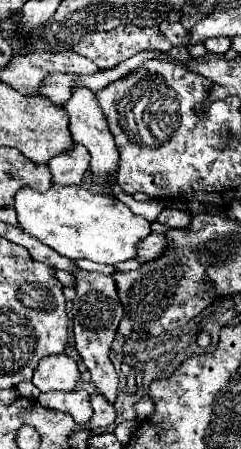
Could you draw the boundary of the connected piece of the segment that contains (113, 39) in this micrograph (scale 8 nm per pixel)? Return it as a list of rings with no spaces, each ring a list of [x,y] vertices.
[[[124,26],[110,32],[92,32],[74,44],[74,52],[90,58],[100,70],[114,68],[122,60],[128,60],[142,50],[170,52],[172,44],[158,28],[138,26]]]

